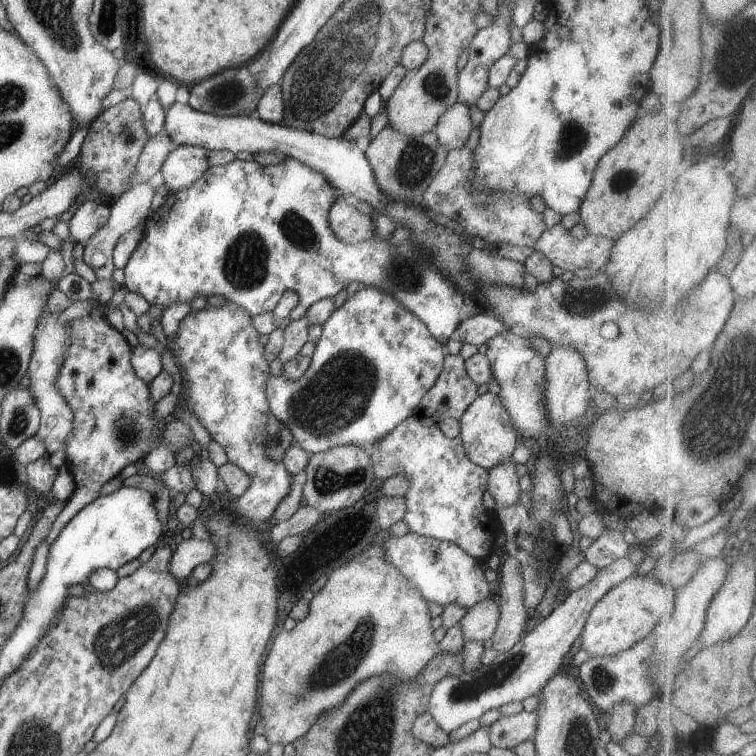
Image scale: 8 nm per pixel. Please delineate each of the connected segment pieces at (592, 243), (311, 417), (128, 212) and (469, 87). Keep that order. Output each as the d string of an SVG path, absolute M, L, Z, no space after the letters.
M558 223L544 231L532 248L562 270L574 273L578 268L590 268L598 272L606 264L614 243L612 239L588 234L577 239Z
M363 286L355 292L354 296L346 299L339 308L335 308L334 312L323 324L323 331L315 346L309 367L300 378L294 380L283 377L282 375L268 377L268 380L265 382L265 392L269 402L269 409L274 418L278 419L286 428L290 429L294 442L301 449L311 454L342 445L358 445L368 448L370 444L384 438L389 432L392 432L392 429L396 428L398 423L415 414L415 408L418 406L420 399L424 398L428 390L434 386L438 375L442 372L445 356L446 349L444 345L439 340L436 340L436 337L432 336L428 327L417 316L414 316L412 312L405 309L393 294L387 293L381 288Z
M142 183L130 187L120 198L117 198L117 200L110 204L110 216L108 220L86 242L82 260L98 275L98 282L110 282L114 292L122 286L116 284L116 282L112 282L112 274L115 269L113 250L123 234L132 230L136 225L142 225L146 218L148 218L148 215L151 214L150 202L152 202L152 198L156 194L155 189L149 183Z
M508 4L499 5L499 14L493 16L493 23L483 29L480 29L476 36L472 39L470 46L467 48L468 61L462 71L457 74L459 93L457 96L458 103L464 103L466 106L474 105L479 96L488 89L487 80L489 79L490 67L506 53L509 53L509 48L512 45L510 40L509 25L512 21L512 8Z

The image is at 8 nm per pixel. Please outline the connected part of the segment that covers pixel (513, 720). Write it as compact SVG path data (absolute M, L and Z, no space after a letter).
M522 711L512 716L501 716L489 726L491 743L501 749L513 749L525 740L533 740L538 715L535 712Z

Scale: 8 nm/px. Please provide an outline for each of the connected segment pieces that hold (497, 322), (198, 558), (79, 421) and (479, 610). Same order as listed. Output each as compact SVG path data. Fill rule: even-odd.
M486 311L461 321L454 333L454 338L463 343L480 347L498 333L504 332L506 332L505 324L494 314Z
M184 539L169 558L169 574L183 584L196 566L209 563L215 554L216 547L208 539Z
M92 311L89 315L73 320L67 334L69 335L69 343L55 380L55 387L73 410L73 431L65 444L65 464L74 477L76 488L73 495L67 500L65 509L58 515L46 535L44 541L49 548L65 524L68 524L68 521L72 520L72 517L80 512L84 505L90 504L100 496L100 488L108 480L118 477L129 464L136 464L146 452L149 453L155 446L165 443L161 434L158 437L154 435L163 428L164 423L155 424L152 414L156 403L151 401L148 385L132 368L131 350L133 348L128 344L124 335L110 325L106 321L106 316L100 311Z
M492 596L477 602L461 618L465 640L485 641L495 635L501 612L497 598Z

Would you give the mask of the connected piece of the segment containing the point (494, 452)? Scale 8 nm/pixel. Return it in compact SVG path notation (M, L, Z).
M490 392L480 395L470 403L459 420L459 434L468 458L487 471L512 459L512 452L516 450L518 442L521 442L508 409L503 405L499 395Z

